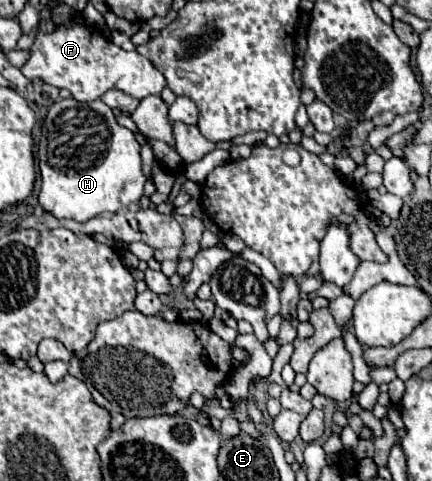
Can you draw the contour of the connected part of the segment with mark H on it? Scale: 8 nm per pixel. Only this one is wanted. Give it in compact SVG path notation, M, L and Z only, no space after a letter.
M74 97L56 101L48 109L42 135L46 137L46 153L38 155L42 173L38 201L54 217L84 223L102 211L128 207L144 195L146 177L142 171L140 145L134 133L116 121L104 101L82 103Z

